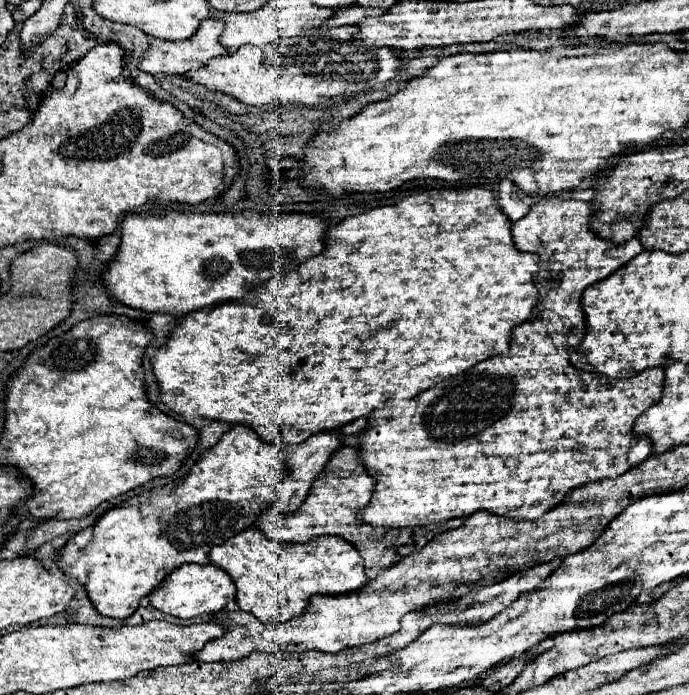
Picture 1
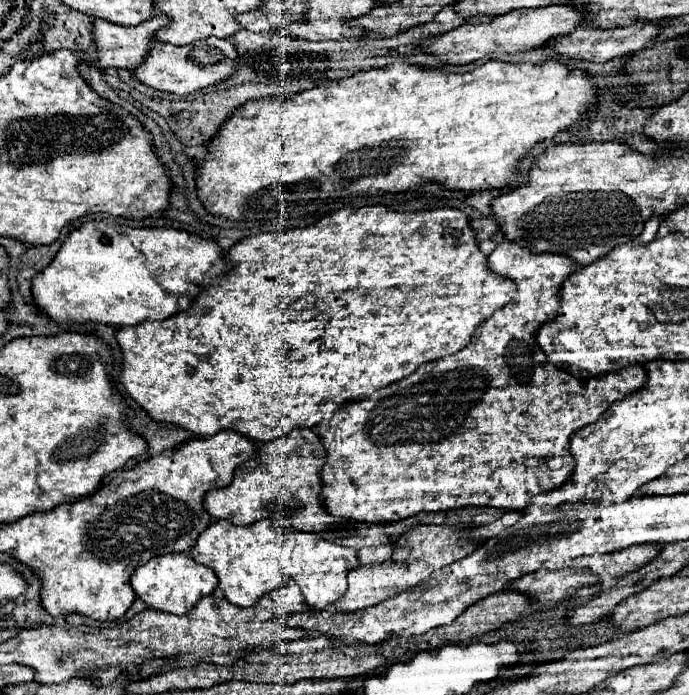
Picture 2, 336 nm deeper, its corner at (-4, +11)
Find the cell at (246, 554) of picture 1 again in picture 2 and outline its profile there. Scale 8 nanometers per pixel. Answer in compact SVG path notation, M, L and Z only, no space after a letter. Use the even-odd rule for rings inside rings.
M226 519L216 521L200 533L196 545L190 549L190 557L216 573L218 587L232 605L252 607L272 589L296 583L304 603L316 611L330 607L346 591L348 571L360 565L354 549L324 541L316 533L300 533L292 527L276 529L270 519L244 527Z

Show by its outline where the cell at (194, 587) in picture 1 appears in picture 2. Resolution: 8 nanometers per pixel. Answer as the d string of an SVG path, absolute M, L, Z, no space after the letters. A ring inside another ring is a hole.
M170 553L170 555L158 555L150 559L146 565L140 565L132 573L130 585L136 597L144 599L148 607L174 615L184 615L198 603L198 599L210 595L218 587L218 577L210 567L196 563L186 553Z

